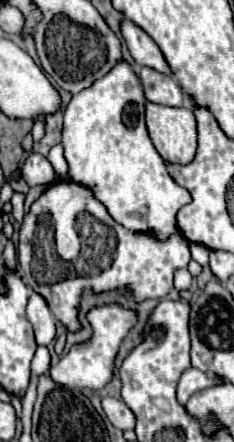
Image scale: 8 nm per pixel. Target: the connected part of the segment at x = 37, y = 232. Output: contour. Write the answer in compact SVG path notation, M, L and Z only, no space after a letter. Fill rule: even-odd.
M60 181L48 185L30 205L30 211L26 211L20 225L18 261L24 271L24 281L46 299L52 315L70 331L76 331L76 313L84 289L108 291L132 287L134 301L164 297L172 289L174 271L186 267L190 261L188 247L190 243L180 233L172 233L168 239L160 241L154 233L126 231L110 217L90 189L74 181ZM46 255L48 259L56 255L60 261L46 261Z

